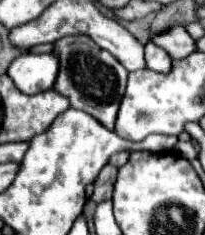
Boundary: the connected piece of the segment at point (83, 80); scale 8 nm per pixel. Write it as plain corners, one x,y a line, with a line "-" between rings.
81,35
55,41
55,53
61,59
61,69
55,81
55,89
69,99
73,109
89,113
103,127
113,131
119,103
123,99
123,91
127,85
127,69
111,53
103,51
97,43

